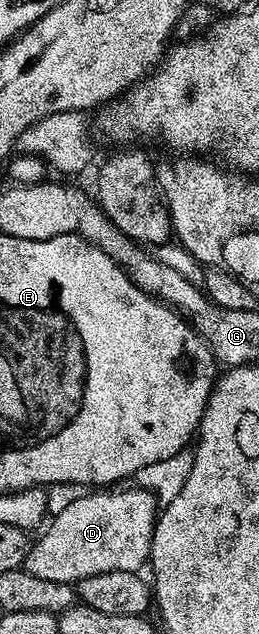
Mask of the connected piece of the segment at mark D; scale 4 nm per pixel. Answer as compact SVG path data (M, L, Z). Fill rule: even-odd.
M126 487L83 492L64 511L53 514L42 537L31 544L24 568L36 579L52 579L65 585L88 579L88 575L104 575L104 571L139 572L150 555L160 505L147 489L122 488Z

